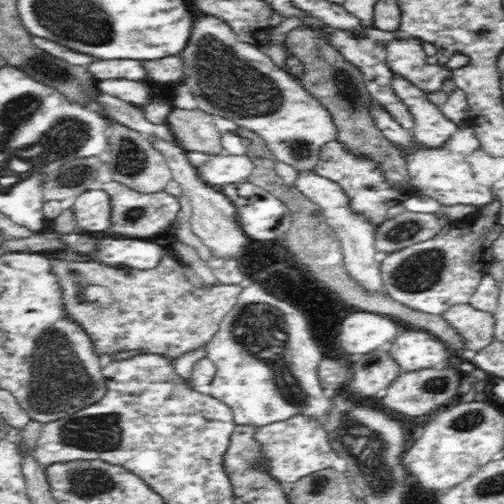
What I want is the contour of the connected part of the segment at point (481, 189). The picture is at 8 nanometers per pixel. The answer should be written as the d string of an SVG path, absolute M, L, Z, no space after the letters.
M464 126L457 129L451 139L440 150L428 150L422 148L407 158L407 169L410 173L411 193L424 195L436 200L446 208L452 206L477 206L482 207L497 201L497 197L488 187L482 186L476 181L464 158L466 154L474 152L481 147L477 132L471 126Z

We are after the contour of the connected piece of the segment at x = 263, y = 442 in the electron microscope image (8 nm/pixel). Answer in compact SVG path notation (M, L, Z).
M298 415L292 420L256 428L253 440L259 454L258 467L262 469L261 473L280 484L296 482L314 472L331 468L338 458L330 445L325 426L307 416Z

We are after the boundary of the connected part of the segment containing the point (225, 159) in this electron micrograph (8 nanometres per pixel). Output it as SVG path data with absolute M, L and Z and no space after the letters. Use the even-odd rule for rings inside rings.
M210 155L208 160L196 168L198 179L208 186L244 183L252 171L252 161L247 155Z

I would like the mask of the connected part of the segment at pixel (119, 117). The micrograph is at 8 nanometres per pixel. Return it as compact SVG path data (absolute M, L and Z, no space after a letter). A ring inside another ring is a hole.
M101 93L96 96L96 100L92 98L92 104L96 104L96 102L102 106L102 108L98 109L108 119L116 121L132 131L173 140L172 133L166 124L153 125L150 121L146 120L142 109L134 108L132 104L128 104L128 102L120 100L120 98Z

